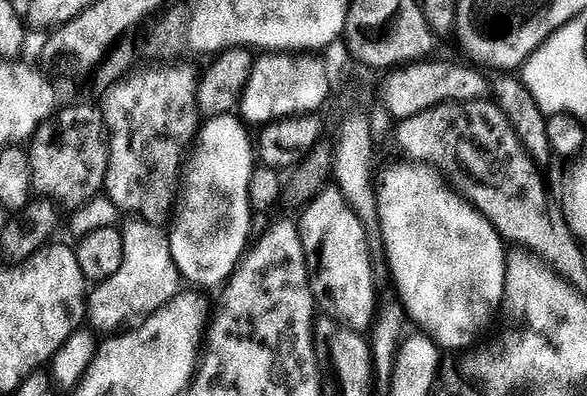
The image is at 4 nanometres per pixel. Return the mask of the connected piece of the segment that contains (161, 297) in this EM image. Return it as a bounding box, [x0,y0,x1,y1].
[88,218,180,332]

